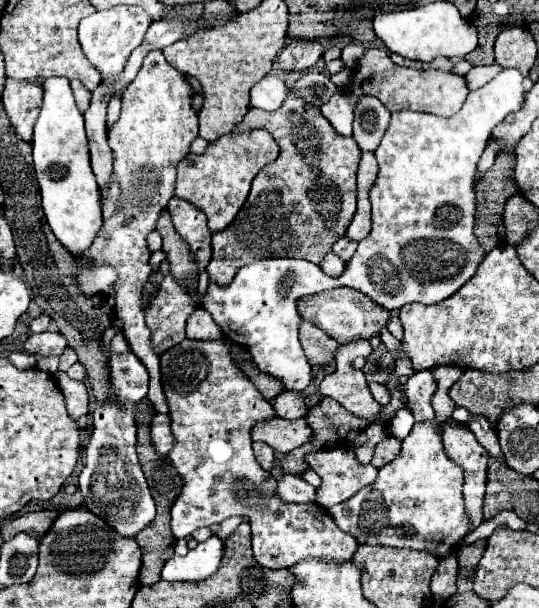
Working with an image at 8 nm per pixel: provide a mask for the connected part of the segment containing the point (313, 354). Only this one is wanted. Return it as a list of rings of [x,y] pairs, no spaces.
[[[301,322],[299,340],[301,340],[301,346],[305,350],[309,364],[319,364],[319,366],[329,364],[335,358],[335,350],[339,346],[333,338],[329,338],[313,322]]]

